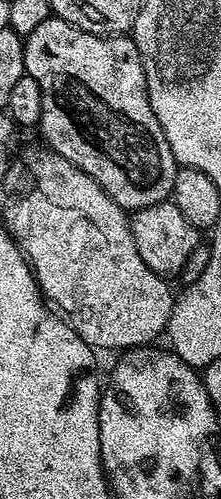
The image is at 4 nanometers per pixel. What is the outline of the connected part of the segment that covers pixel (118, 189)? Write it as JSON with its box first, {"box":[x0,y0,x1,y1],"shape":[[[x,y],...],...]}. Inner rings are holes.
{"box":[24,16,178,211],"shape":[[[50,16],[40,27],[35,27],[29,37],[24,38],[25,51],[25,72],[31,79],[35,79],[39,85],[39,91],[42,92],[42,109],[39,131],[46,146],[58,153],[63,159],[67,159],[79,171],[91,175],[111,199],[126,211],[136,211],[154,205],[160,201],[166,200],[173,192],[173,181],[177,178],[178,164],[176,159],[171,155],[171,147],[159,127],[159,119],[155,119],[155,111],[151,111],[151,103],[147,95],[147,75],[143,71],[143,59],[139,55],[139,47],[133,42],[132,36],[129,35],[102,35],[99,33],[88,33],[63,19]]]}

